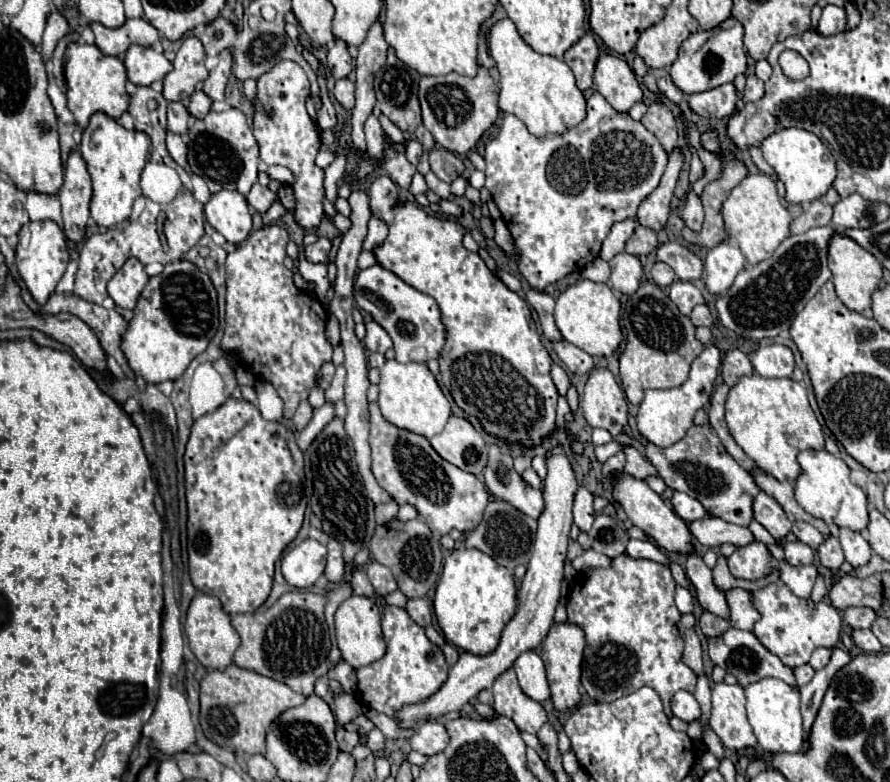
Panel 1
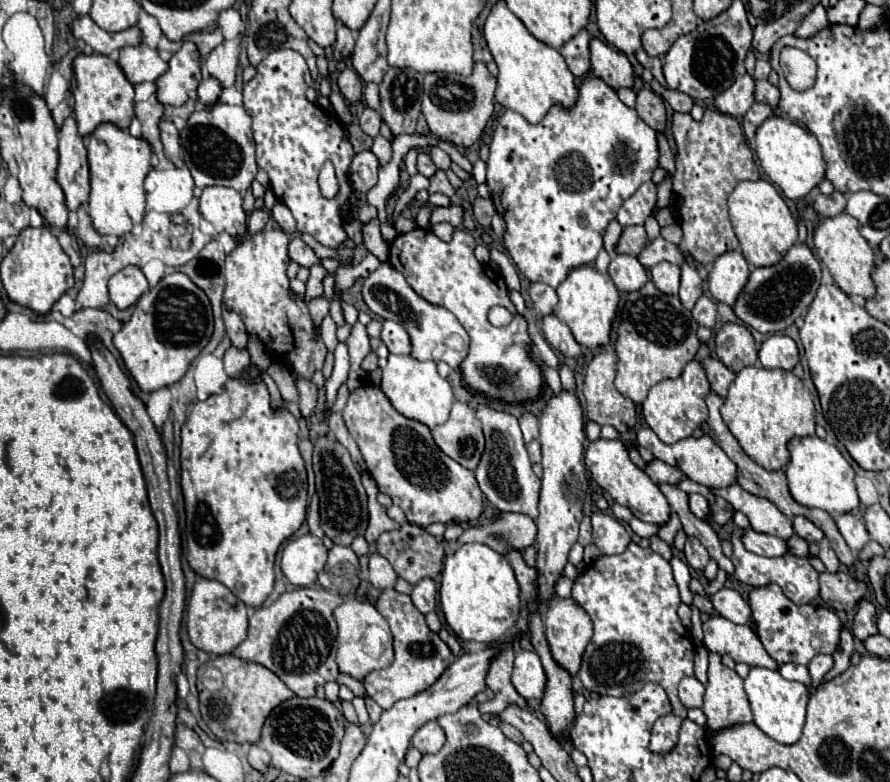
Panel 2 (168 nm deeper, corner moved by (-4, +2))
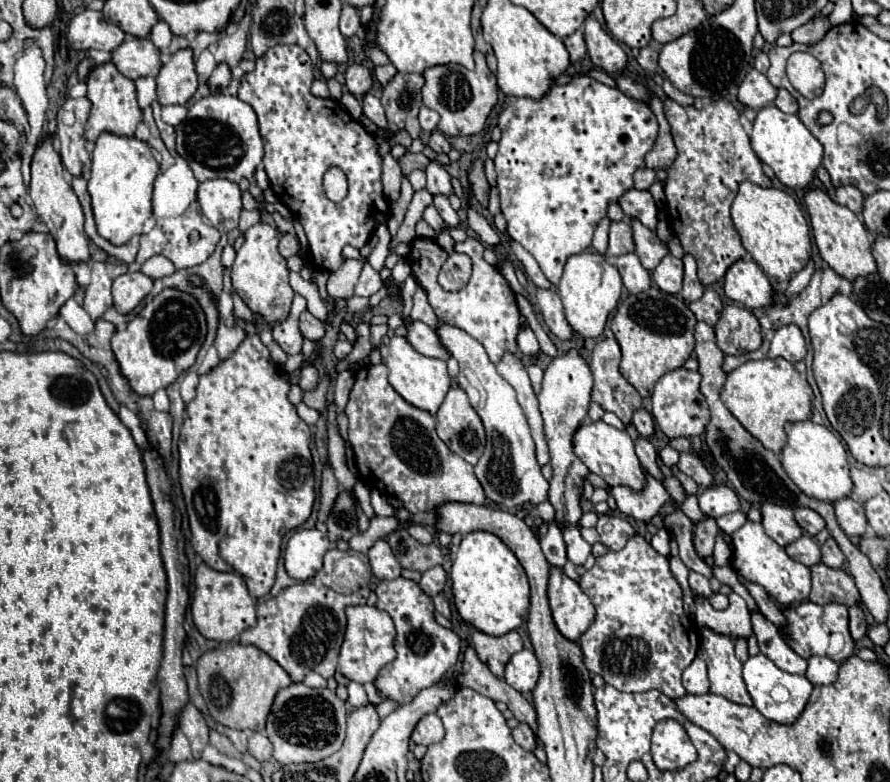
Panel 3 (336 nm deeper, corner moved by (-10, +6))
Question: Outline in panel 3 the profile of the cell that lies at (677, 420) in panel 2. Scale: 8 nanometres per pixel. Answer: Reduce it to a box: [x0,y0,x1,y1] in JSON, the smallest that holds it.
[651,367,711,437]

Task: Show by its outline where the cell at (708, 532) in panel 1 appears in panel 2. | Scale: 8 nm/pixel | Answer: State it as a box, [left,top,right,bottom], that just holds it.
[743,529,789,557]

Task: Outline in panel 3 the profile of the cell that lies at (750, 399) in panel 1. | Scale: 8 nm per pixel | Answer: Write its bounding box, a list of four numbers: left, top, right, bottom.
[721,359,813,453]

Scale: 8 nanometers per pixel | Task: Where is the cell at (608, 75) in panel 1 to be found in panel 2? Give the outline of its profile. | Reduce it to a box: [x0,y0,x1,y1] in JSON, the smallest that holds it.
[591,37,633,87]

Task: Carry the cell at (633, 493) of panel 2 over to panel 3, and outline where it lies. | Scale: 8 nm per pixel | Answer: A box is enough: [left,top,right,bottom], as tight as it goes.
[573,421,647,493]

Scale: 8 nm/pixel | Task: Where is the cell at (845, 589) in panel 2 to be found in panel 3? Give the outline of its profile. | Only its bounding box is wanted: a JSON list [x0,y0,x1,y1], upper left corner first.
[809,563,861,607]

